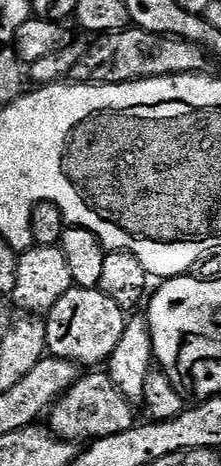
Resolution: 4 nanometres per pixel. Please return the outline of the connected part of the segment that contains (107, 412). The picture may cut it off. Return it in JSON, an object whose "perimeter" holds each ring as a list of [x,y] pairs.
{"perimeter":[[[86,373],[79,377],[50,408],[48,426],[58,438],[71,441],[79,441],[78,439],[93,441],[112,437],[116,433],[124,433],[136,426],[135,404],[129,403],[124,393],[120,393],[120,389],[112,385],[109,374],[94,374],[98,373]]]}

